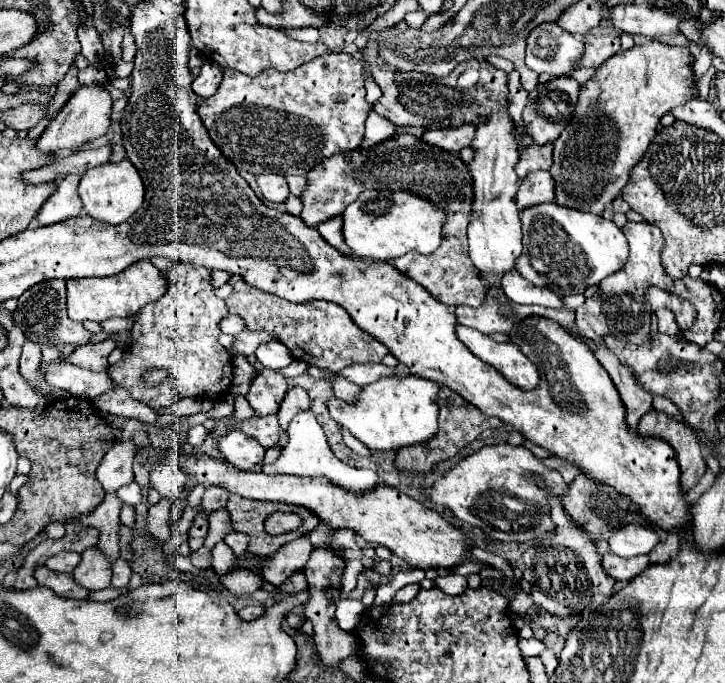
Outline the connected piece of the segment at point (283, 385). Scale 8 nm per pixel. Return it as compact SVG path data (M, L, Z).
M264 369L262 373L256 375L256 379L250 385L248 403L260 417L276 415L286 391L288 383L276 371Z

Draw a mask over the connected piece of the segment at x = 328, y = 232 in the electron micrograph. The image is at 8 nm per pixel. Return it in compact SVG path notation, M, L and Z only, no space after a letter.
M336 217L336 219L328 221L328 223L320 223L318 233L320 233L332 247L338 247L340 253L352 255L352 251L348 251L348 247L344 247L344 241L340 239L340 217Z

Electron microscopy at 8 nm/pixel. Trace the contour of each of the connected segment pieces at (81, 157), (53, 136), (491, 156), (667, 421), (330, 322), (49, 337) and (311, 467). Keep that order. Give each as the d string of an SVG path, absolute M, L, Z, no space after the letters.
M102 145L94 149L80 149L76 153L70 153L68 157L56 157L56 161L48 167L40 167L36 171L24 173L24 179L28 183L44 183L44 181L58 181L66 173L78 173L84 175L86 169L100 167L110 161L112 145Z
M92 83L92 85L78 87L78 91L72 93L72 97L66 101L66 105L50 121L46 131L38 137L40 151L44 151L44 153L56 153L60 149L76 151L84 143L88 143L88 141L92 141L92 139L96 139L96 137L106 133L108 125L112 123L110 113L112 113L112 97L104 89L104 85Z
M506 111L492 113L488 121L478 127L472 141L476 155L470 163L474 177L474 205L468 225L468 253L486 289L502 289L502 277L516 269L516 261L522 253L520 211L516 207L520 179L514 171L514 165L518 163L518 147L512 129L512 117Z
M650 409L648 415L644 415L638 423L638 433L640 435L652 435L652 437L662 437L666 439L676 455L678 455L678 465L682 469L682 487L684 491L690 491L698 479L706 471L706 461L704 461L704 449L698 441L696 431L692 431L684 421L674 419L672 415Z
M232 275L230 285L234 287L232 295L226 299L228 311L236 313L244 319L246 331L266 331L276 341L284 343L292 357L314 365L318 369L326 369L332 373L342 371L350 363L380 363L388 353L388 347L380 343L376 337L362 331L352 317L336 303L330 301L310 301L310 303L290 303L272 293L264 293L256 287L250 287L240 279L240 275Z
M46 279L44 283L36 283L28 291L24 291L24 295L18 299L14 321L26 333L28 339L38 341L38 343L54 343L58 347L66 343L84 343L85 345L90 342L93 334L68 317L64 279Z
M302 411L298 413L292 421L290 421L290 427L288 427L288 445L282 449L282 455L270 463L270 465L264 465L264 473L266 475L300 475L300 477L326 477L332 485L348 491L348 493L354 493L354 495L364 495L364 493L370 493L374 491L378 485L382 485L380 477L370 471L370 469L354 469L346 463L342 463L334 453L332 449L328 447L328 441L326 441L326 435L324 435L324 429L320 427L320 423L316 421L314 413L312 411Z

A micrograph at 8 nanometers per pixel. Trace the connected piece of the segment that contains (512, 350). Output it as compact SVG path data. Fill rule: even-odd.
M456 325L456 333L462 339L462 343L482 361L490 363L494 369L498 369L510 383L514 383L520 389L534 389L540 381L536 367L526 359L526 355L514 347L512 343L498 343L492 341L488 335L466 327Z

